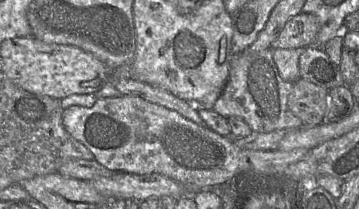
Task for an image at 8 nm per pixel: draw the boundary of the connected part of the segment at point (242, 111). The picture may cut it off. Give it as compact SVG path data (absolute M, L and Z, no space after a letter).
M250 47L232 57L230 73L224 89L212 110L220 115L243 118L255 132L271 132L303 125L287 106L293 83L282 79L273 60L273 48L254 51Z

